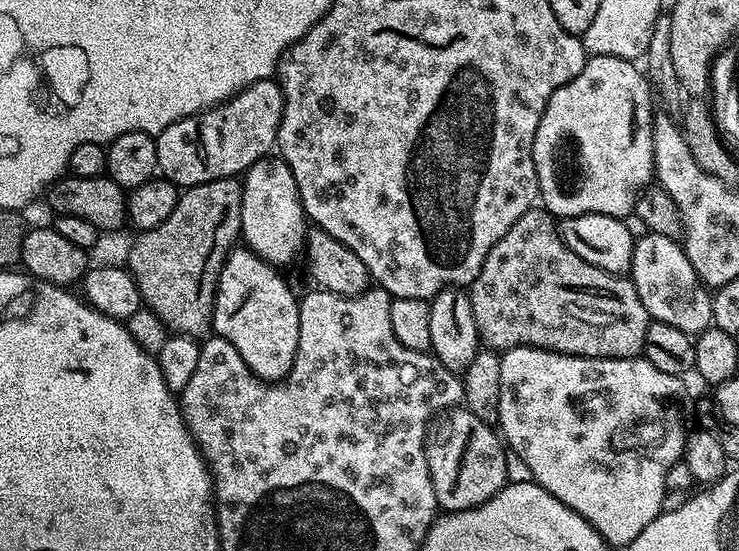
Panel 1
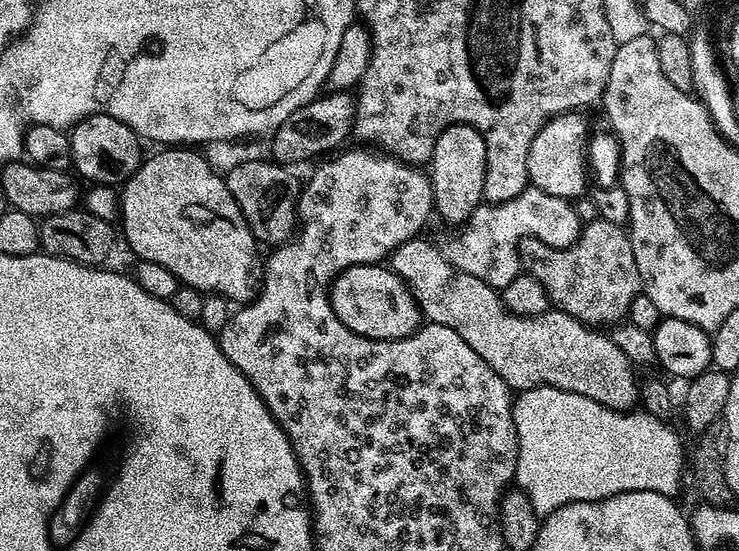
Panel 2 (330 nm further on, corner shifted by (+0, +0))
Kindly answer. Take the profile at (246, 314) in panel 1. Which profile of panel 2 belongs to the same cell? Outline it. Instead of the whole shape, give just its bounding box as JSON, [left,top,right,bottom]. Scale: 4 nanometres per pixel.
[119,146,262,302]

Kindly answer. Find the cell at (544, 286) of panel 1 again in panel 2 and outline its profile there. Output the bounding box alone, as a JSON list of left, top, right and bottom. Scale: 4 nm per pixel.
[520,220,641,326]

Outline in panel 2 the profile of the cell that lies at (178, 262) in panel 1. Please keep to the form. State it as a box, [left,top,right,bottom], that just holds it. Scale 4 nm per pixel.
[270,91,355,166]

